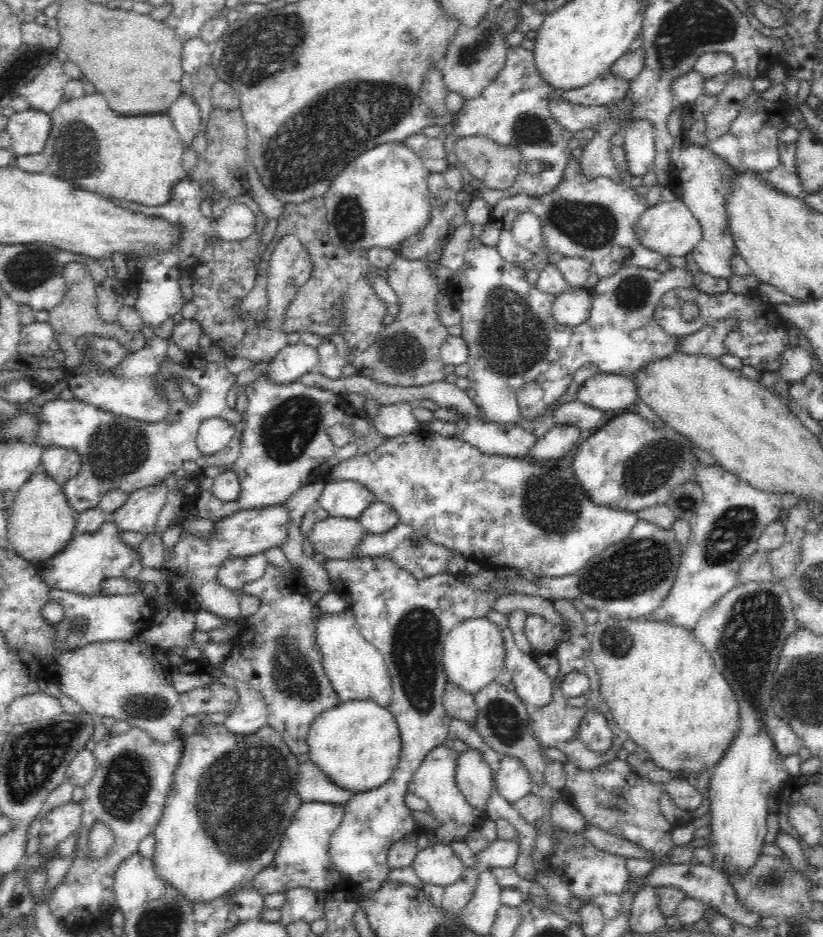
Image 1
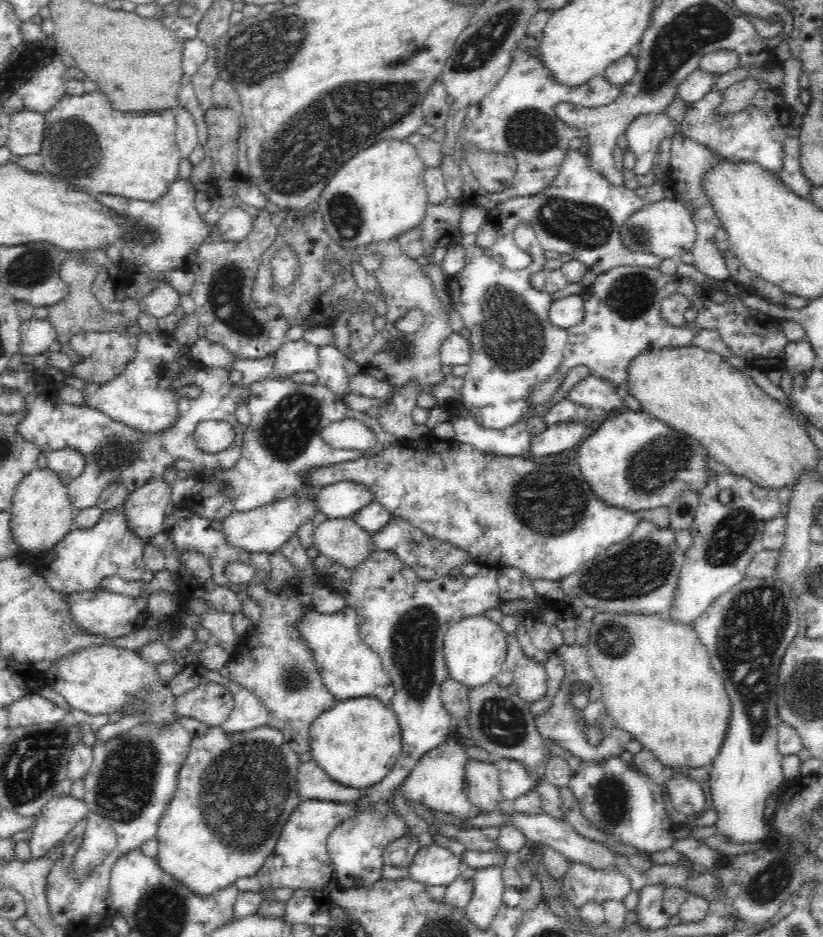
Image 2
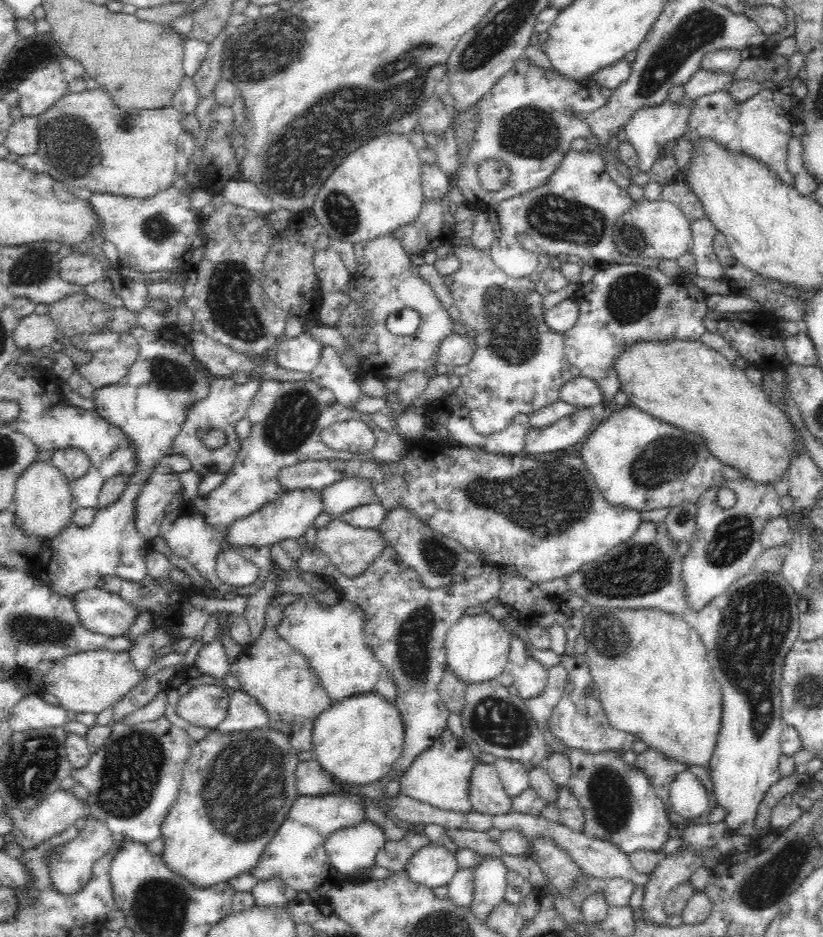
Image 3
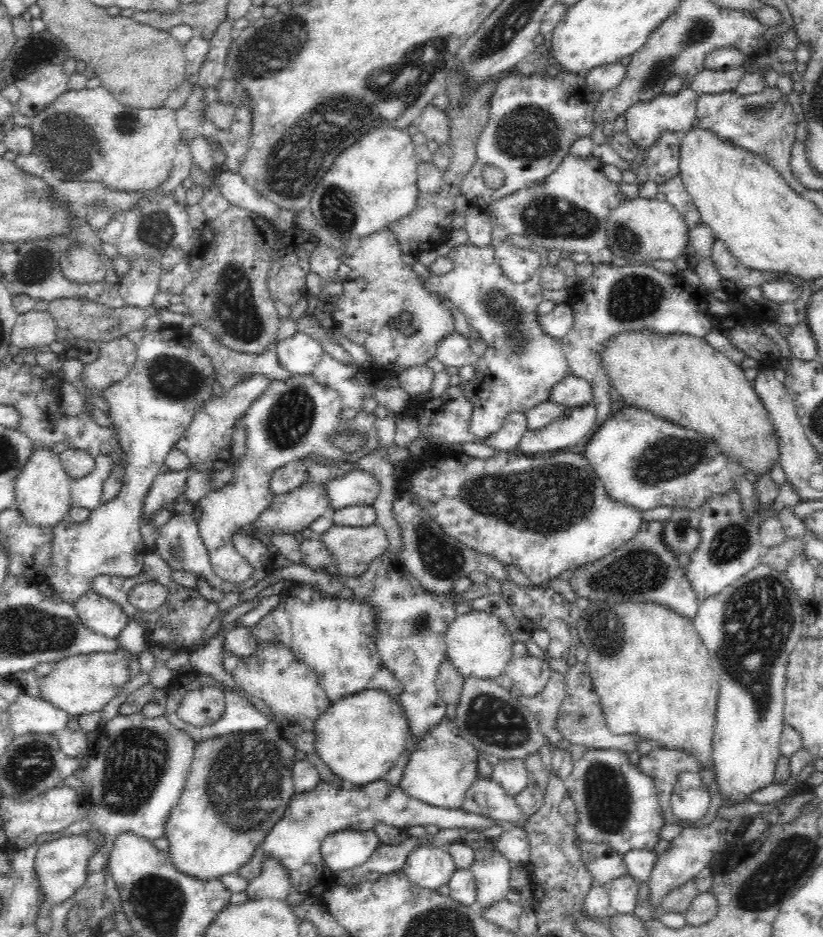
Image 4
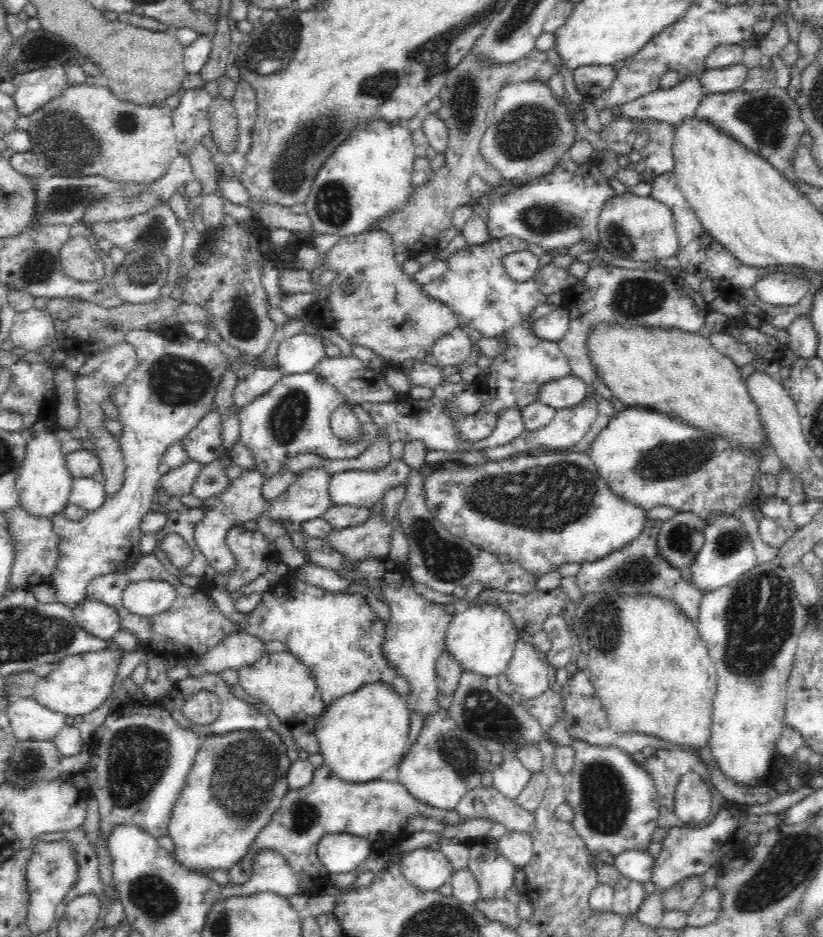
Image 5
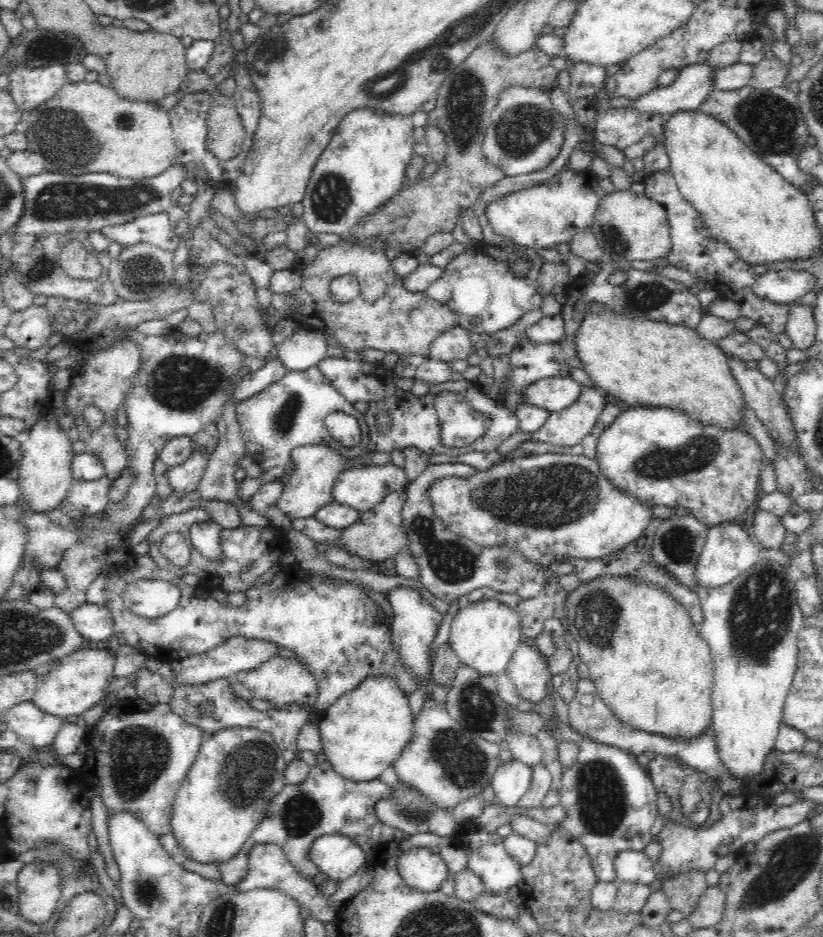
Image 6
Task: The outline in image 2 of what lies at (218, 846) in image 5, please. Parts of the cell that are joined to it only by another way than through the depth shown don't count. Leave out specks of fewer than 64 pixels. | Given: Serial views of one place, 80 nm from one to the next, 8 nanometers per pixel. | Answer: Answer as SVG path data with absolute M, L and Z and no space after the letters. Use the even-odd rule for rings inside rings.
M267 724L246 732L230 733L218 725L193 738L186 762L177 773L174 798L169 801L156 835L159 842L156 859L162 870L190 891L204 896L226 889L238 878L256 875L272 854L282 828L298 804L286 801L290 782L297 782L300 764L298 754L288 745L283 732Z

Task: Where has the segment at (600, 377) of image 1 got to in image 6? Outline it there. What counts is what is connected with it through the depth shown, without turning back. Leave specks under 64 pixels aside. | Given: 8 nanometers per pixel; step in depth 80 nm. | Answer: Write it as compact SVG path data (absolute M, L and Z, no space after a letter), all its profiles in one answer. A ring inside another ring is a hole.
M569 376L540 378L522 390L522 401L523 405L554 413L571 406L579 394L580 383Z

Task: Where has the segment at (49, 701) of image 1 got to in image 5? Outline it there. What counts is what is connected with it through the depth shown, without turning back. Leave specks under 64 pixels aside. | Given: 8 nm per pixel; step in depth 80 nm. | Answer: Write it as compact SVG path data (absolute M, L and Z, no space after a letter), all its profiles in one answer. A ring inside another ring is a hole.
M33 697L18 698L9 704L6 715L18 742L26 739L52 740L65 725L63 714L42 706Z

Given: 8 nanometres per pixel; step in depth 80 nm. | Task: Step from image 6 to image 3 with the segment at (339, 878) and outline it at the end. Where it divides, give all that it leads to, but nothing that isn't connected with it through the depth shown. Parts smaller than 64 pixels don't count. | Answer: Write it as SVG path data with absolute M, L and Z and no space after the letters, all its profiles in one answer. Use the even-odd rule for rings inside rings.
M368 821L334 832L326 839L324 850L334 870L363 883L368 881L374 858L385 842L384 832Z

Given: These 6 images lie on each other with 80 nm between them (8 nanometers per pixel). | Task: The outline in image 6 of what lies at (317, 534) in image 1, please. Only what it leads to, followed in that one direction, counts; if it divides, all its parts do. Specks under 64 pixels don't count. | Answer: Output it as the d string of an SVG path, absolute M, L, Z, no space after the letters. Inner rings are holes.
M403 489L391 492L384 500L372 510L361 514L361 521L341 529L341 546L350 555L358 556L364 560L386 561L392 560L396 554L400 554L404 548L409 548L407 533L403 527L402 509L406 502L406 491Z

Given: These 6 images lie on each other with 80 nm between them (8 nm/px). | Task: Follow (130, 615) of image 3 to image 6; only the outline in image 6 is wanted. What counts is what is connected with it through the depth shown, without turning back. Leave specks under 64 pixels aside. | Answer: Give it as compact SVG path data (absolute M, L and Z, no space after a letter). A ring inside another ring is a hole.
M84 603L71 610L69 615L74 628L86 640L100 644L113 634L112 613L104 606Z

